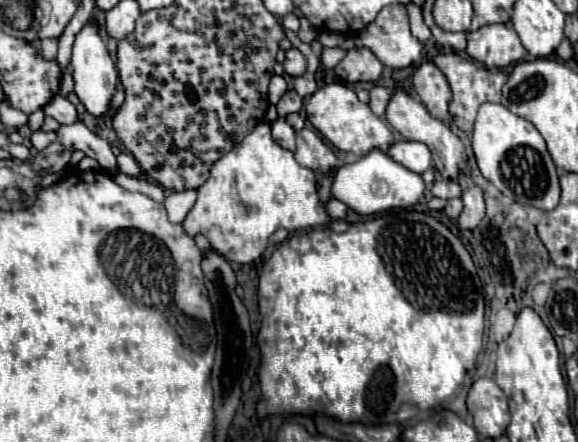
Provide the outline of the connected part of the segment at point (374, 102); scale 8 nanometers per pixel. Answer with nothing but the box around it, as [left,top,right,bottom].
[369,87,391,117]

